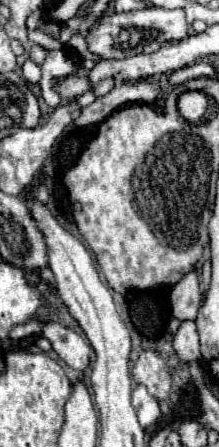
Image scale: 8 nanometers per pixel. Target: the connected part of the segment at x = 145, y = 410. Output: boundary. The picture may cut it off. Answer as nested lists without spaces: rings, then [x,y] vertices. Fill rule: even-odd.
[[[135,385],[135,389],[133,389],[133,407],[139,415],[139,423],[143,429],[151,427],[153,423],[157,423],[161,419],[159,401],[153,399],[153,395],[149,395],[149,391],[145,391],[145,387],[141,387],[141,385]]]

